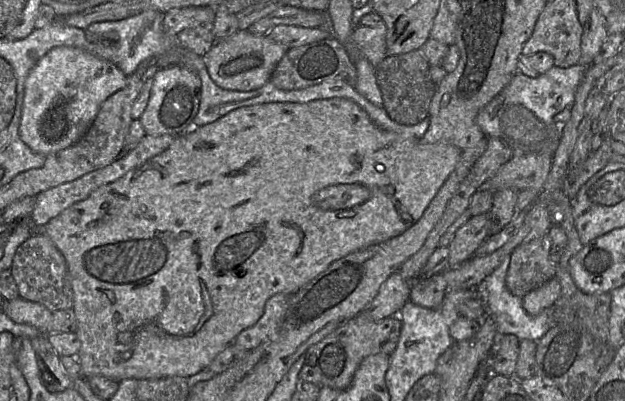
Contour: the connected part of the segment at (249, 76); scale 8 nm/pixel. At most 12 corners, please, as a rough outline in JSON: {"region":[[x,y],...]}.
{"region":[[239,30],[204,59],[219,87],[252,91],[288,50]]}

